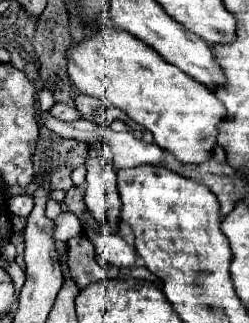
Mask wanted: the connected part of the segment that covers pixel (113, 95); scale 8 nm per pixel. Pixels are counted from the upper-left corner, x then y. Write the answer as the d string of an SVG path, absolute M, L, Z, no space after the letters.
M105 31L87 37L69 49L69 77L73 85L93 97L109 99L123 109L129 119L153 133L155 143L189 165L201 165L213 157L217 147L219 123L225 119L225 107L213 91L201 87L189 75L169 65L155 49L137 41L125 31Z

